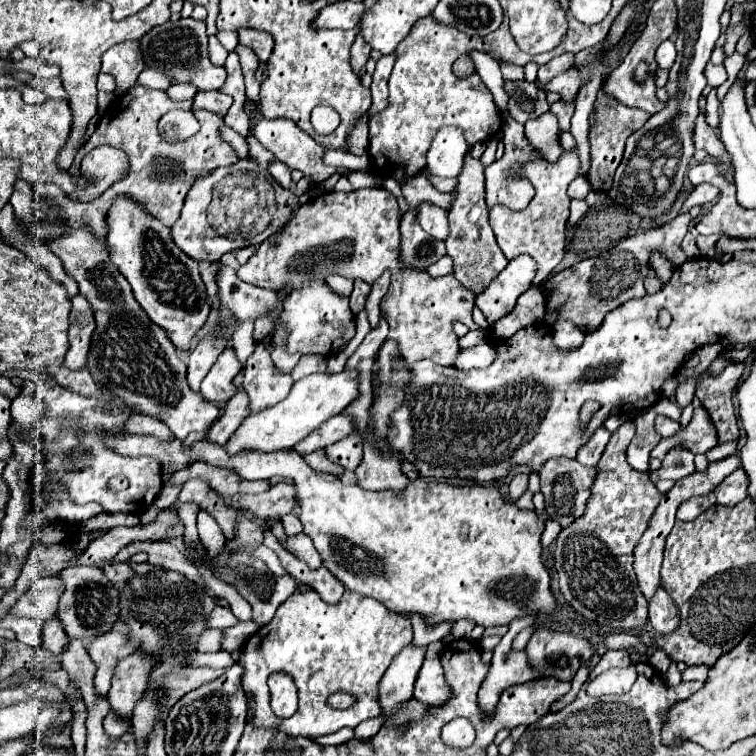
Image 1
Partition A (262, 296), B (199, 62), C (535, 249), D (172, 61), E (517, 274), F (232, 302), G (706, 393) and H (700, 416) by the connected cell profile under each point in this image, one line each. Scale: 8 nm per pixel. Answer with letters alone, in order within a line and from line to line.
A F
B D
C
E
G
H

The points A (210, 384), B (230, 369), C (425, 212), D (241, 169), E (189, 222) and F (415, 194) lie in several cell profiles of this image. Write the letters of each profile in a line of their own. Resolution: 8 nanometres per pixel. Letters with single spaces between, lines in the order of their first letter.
A B
C
D E
F

